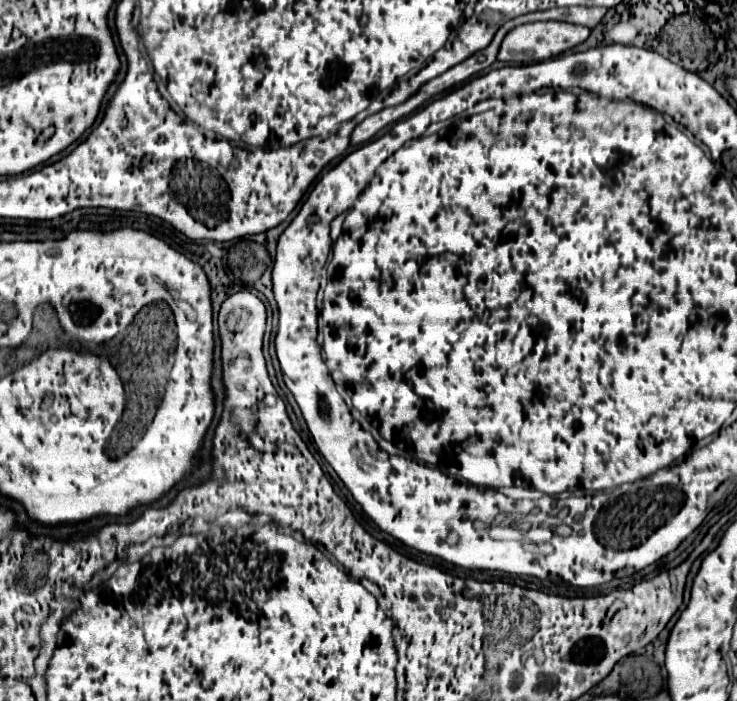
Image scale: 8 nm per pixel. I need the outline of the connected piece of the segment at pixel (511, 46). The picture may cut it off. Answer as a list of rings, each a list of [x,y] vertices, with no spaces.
[[[536,22],[536,24],[516,26],[512,32],[506,34],[498,52],[498,60],[512,62],[512,64],[532,64],[532,62],[548,60],[552,56],[558,56],[582,44],[588,36],[590,36],[590,28],[578,26],[578,24],[566,24],[566,22]]]

